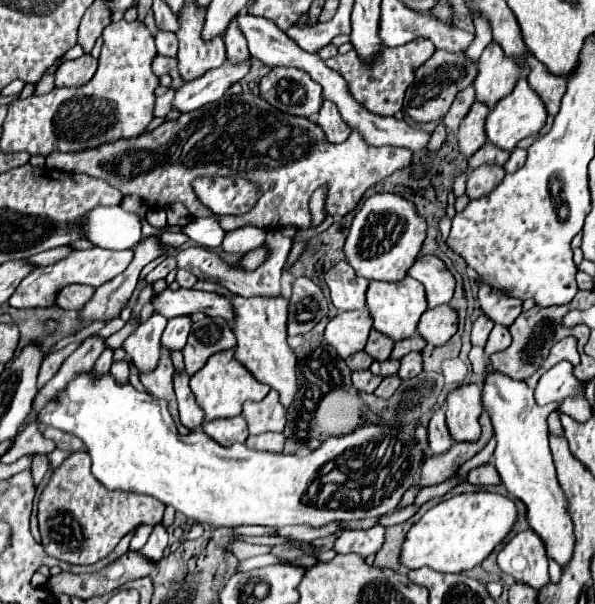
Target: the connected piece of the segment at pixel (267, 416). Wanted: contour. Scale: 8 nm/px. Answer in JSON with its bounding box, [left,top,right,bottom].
[242,391,286,435]

